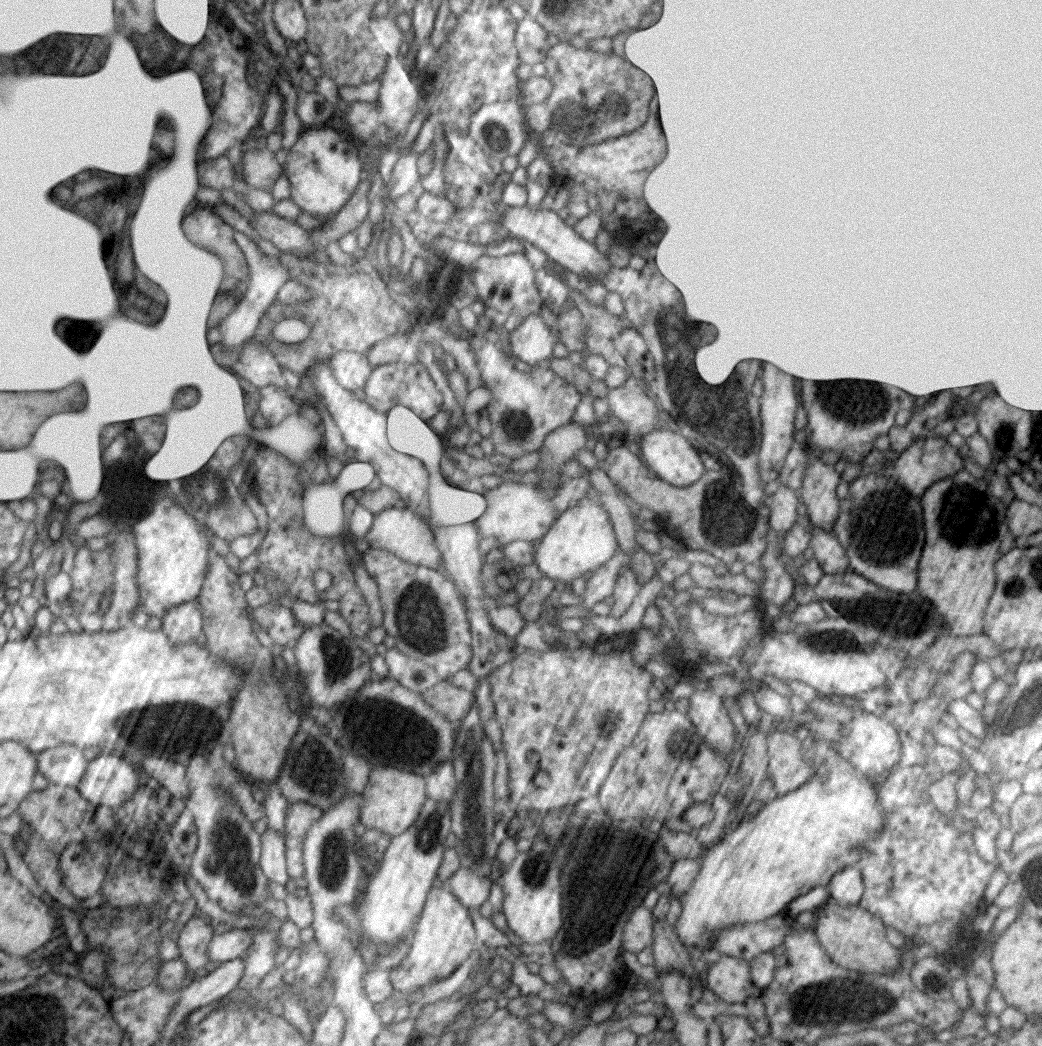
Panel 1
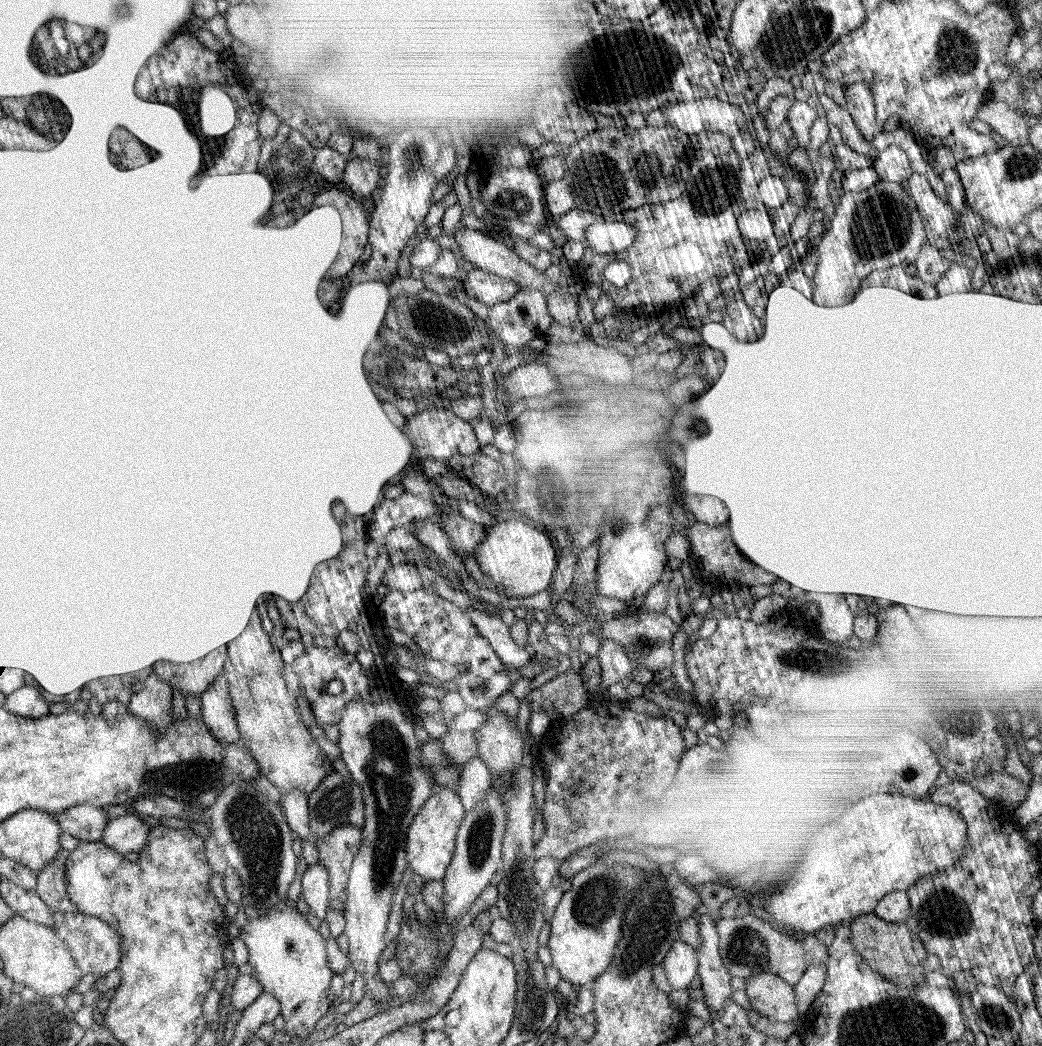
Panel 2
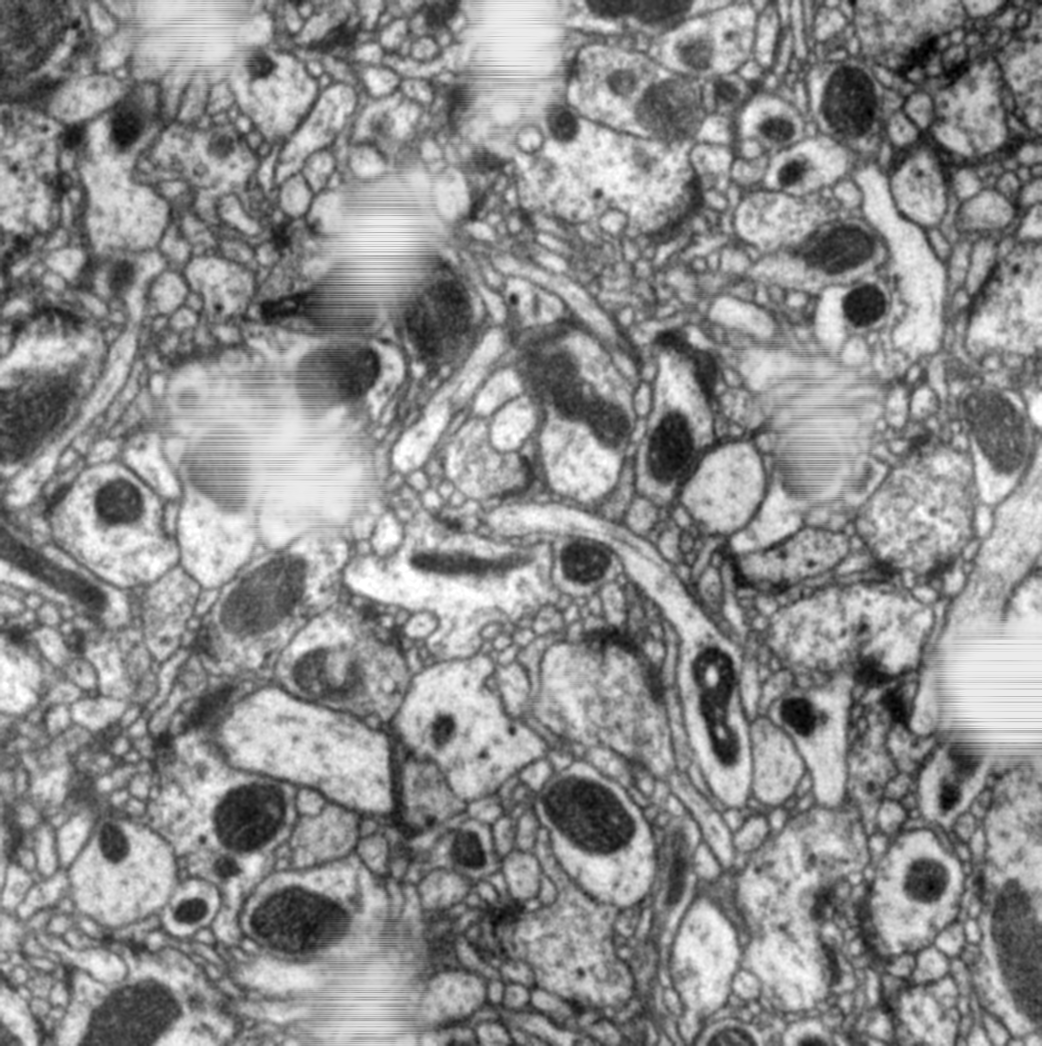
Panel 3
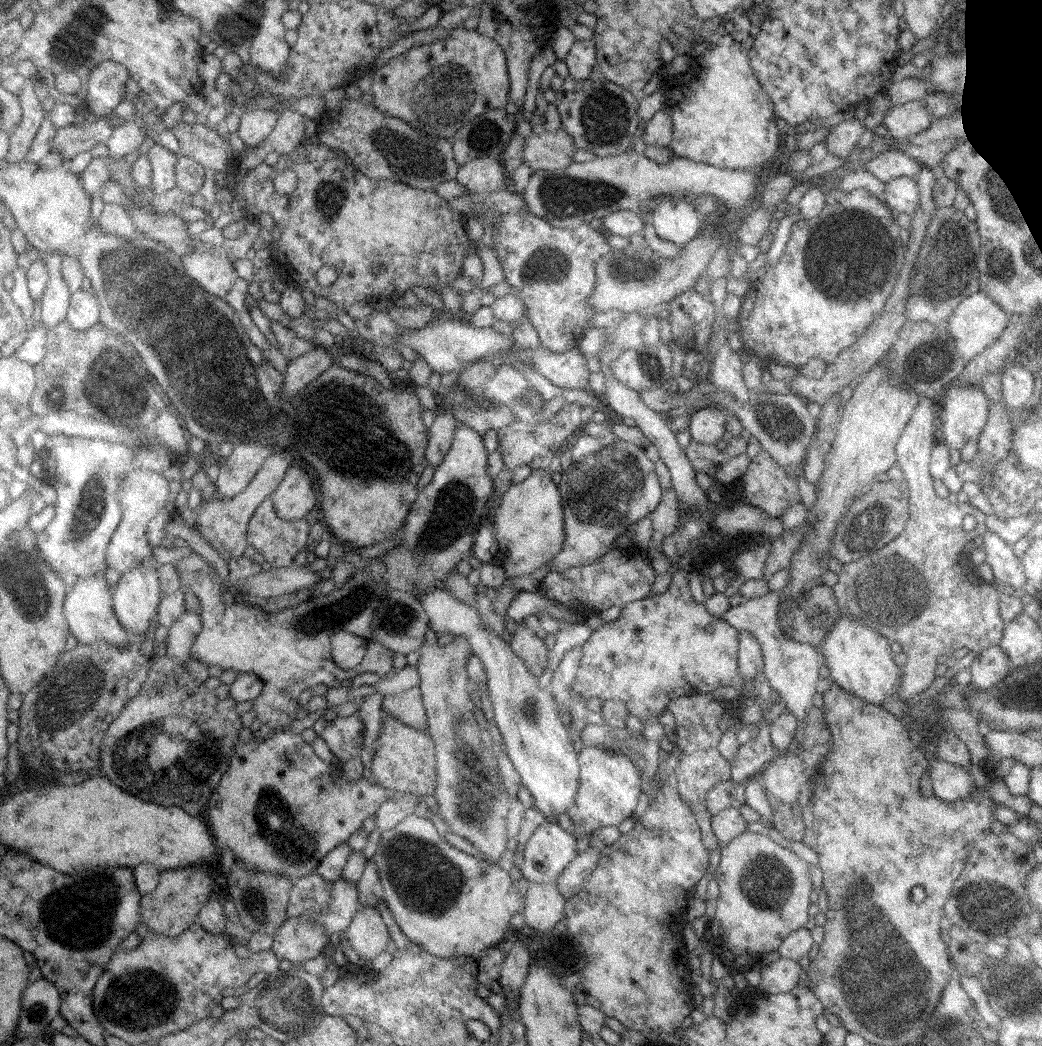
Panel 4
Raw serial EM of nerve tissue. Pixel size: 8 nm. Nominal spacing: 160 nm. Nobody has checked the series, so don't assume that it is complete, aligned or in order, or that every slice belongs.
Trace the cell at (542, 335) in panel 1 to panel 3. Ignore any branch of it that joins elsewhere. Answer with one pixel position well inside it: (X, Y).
(728, 313)

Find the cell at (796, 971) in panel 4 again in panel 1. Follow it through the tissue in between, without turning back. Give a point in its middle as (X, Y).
(226, 946)

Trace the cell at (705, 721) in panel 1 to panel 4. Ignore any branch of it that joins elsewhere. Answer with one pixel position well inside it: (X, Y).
(279, 809)

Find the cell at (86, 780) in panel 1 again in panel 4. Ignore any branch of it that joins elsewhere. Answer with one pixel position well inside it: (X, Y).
(951, 783)

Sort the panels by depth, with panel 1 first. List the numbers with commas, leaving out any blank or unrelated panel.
1, 2, 3, 4

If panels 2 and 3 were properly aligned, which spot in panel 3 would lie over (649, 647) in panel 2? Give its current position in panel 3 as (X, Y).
(572, 561)

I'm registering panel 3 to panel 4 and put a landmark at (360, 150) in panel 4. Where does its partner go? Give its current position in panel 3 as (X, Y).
(611, 101)

